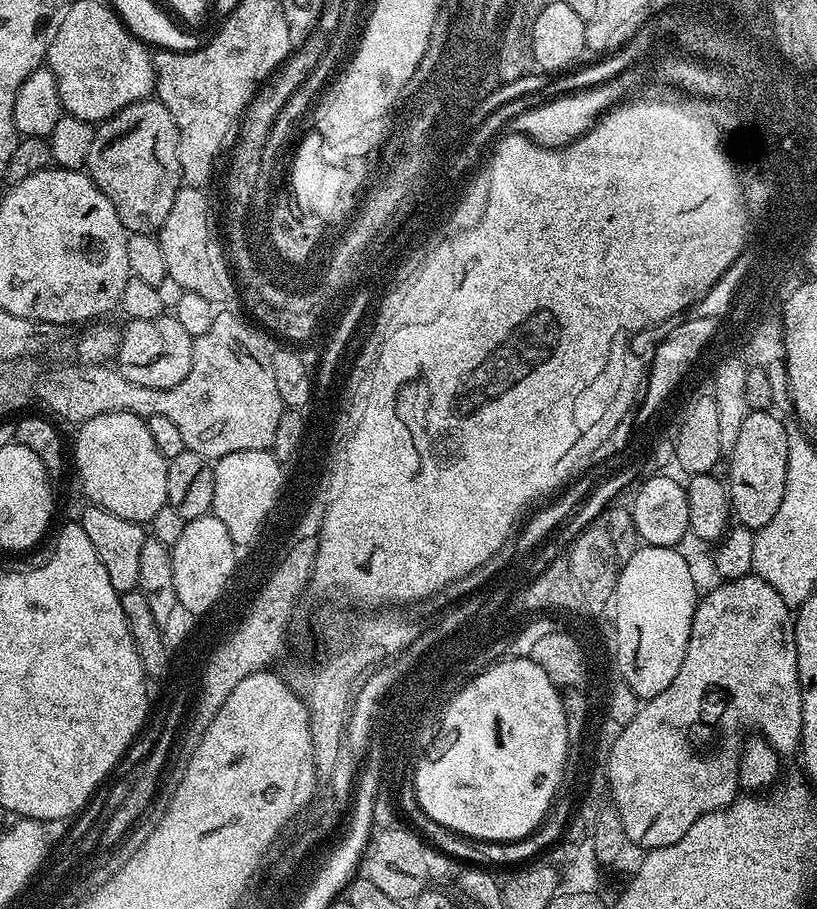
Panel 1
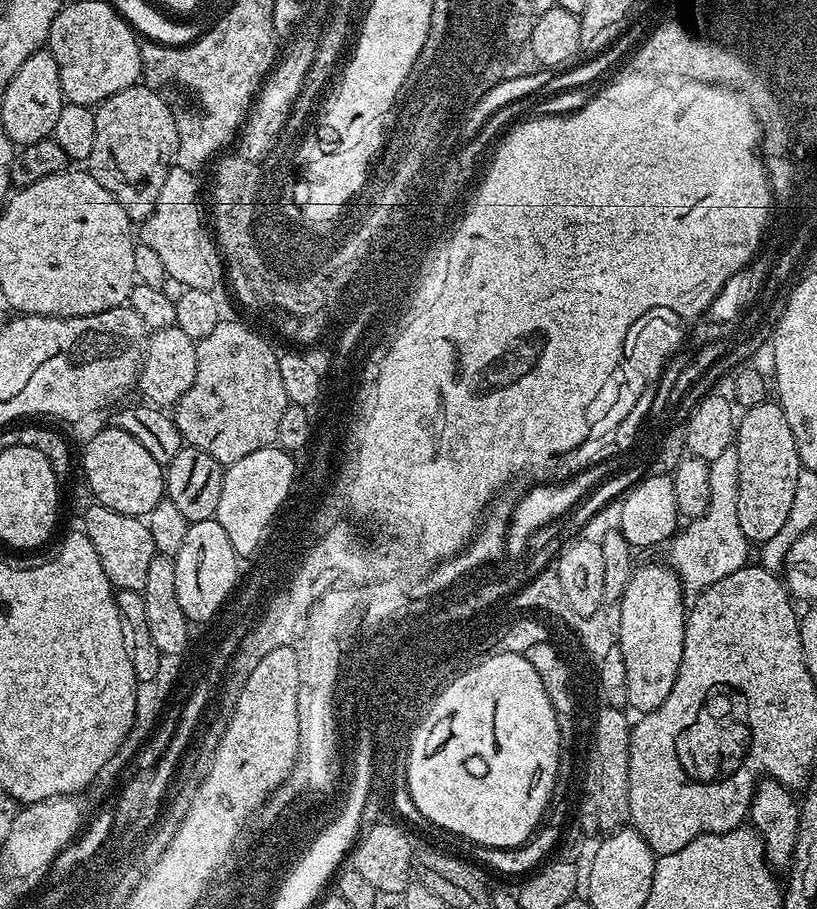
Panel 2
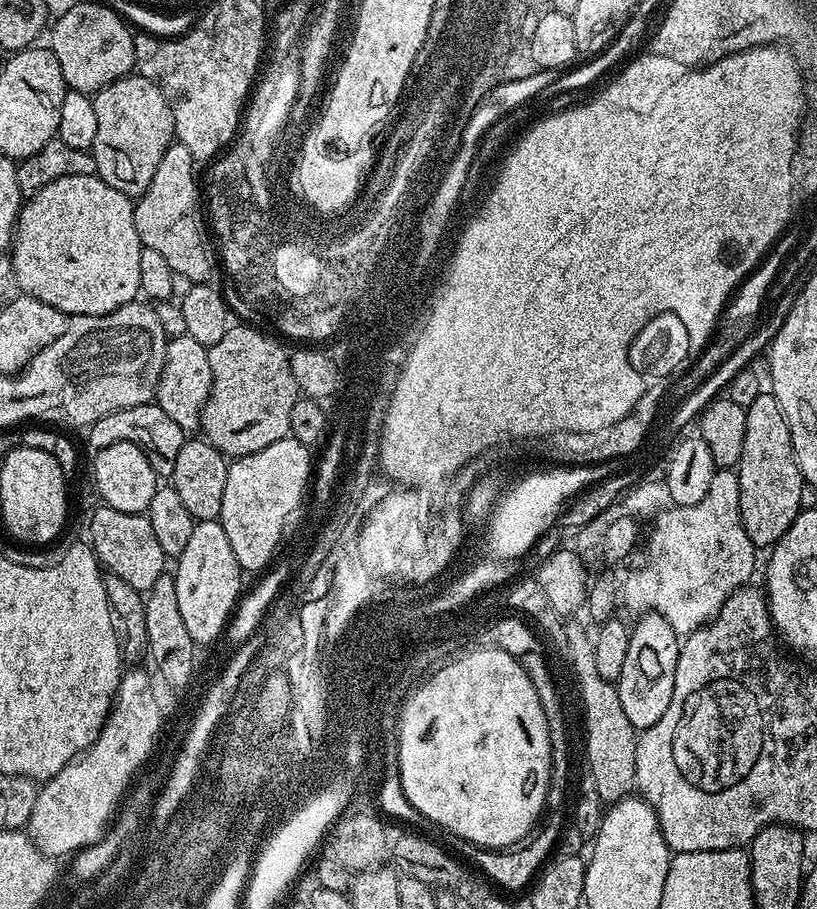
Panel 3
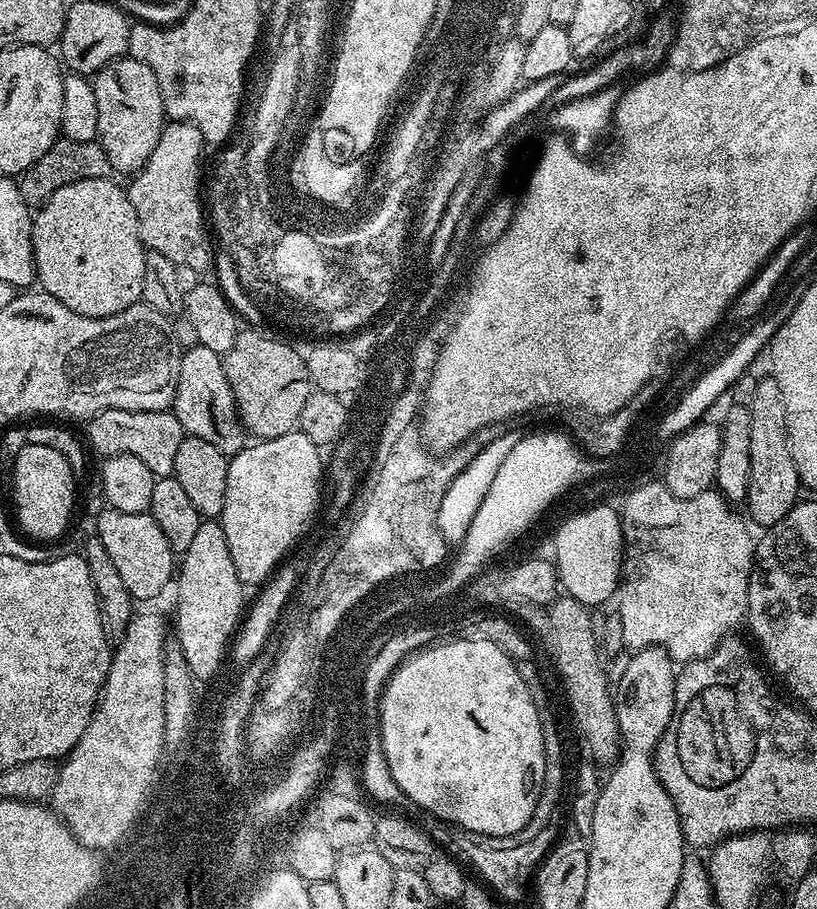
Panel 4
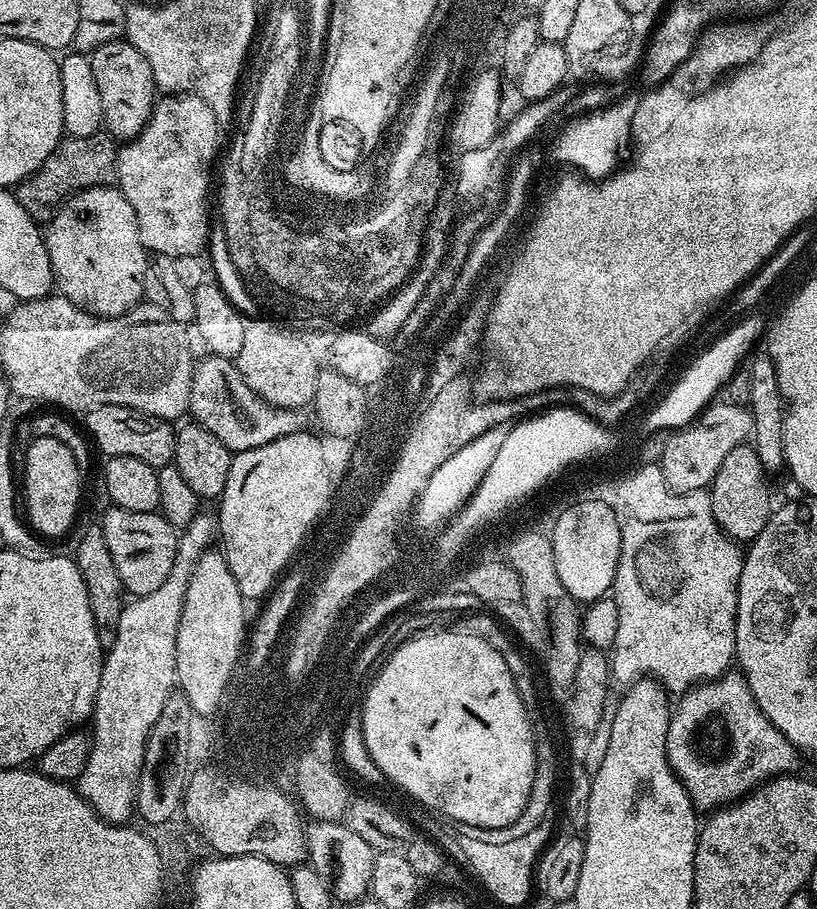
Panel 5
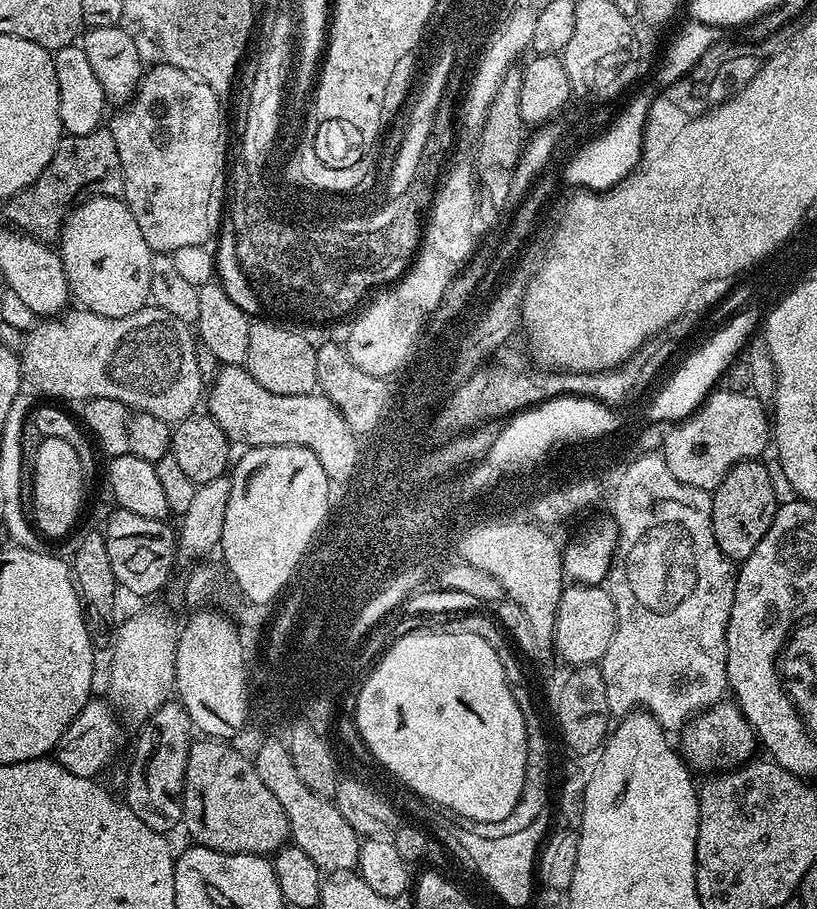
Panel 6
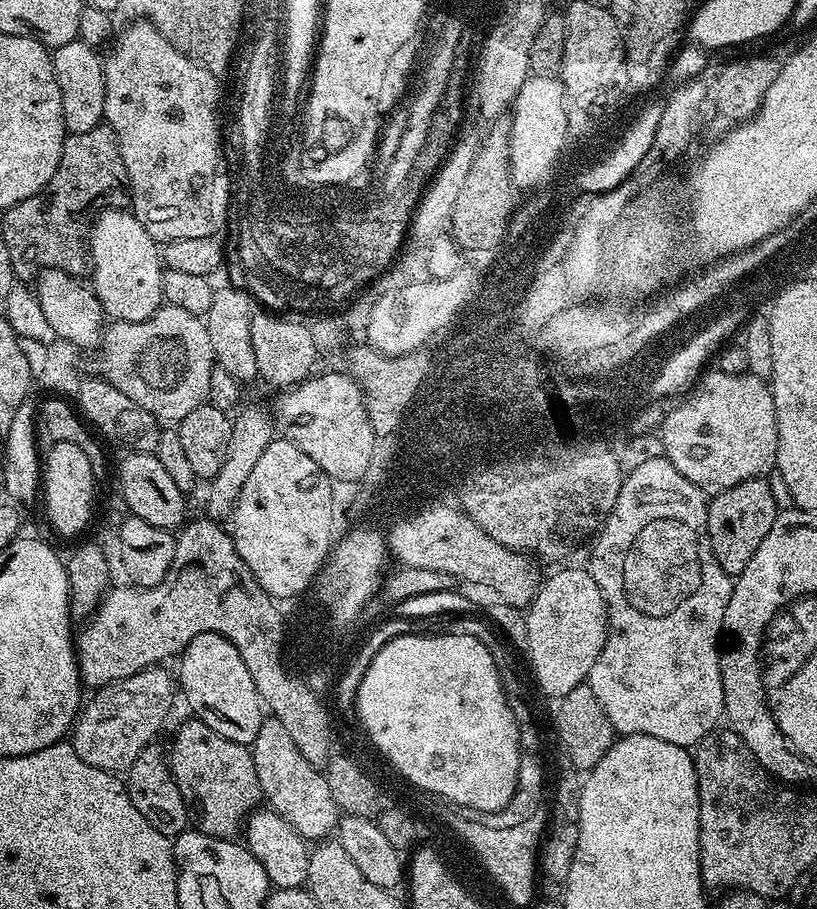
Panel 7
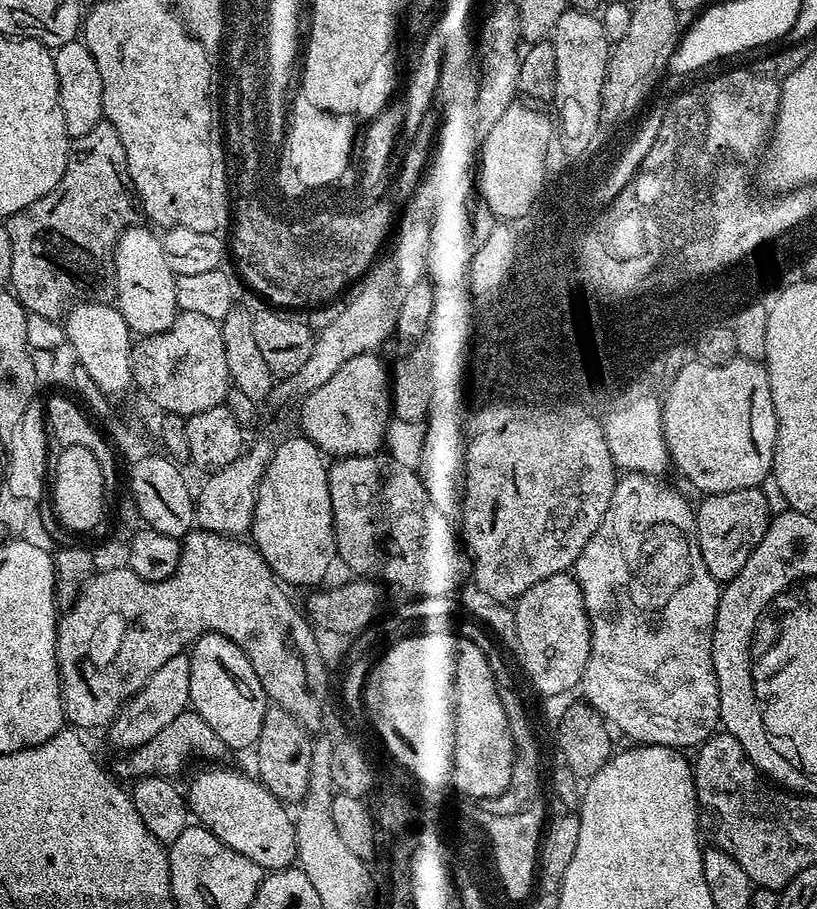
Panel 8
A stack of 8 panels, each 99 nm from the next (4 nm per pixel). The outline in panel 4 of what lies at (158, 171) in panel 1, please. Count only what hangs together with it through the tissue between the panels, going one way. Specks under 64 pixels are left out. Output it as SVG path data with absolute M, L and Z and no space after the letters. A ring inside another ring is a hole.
M123 56L100 68L92 81L95 86L94 94L98 109L98 143L106 150L106 156L117 173L135 174L150 158L150 153L157 146L166 123L161 87L158 86L157 76L150 69L150 66L146 66L144 62Z

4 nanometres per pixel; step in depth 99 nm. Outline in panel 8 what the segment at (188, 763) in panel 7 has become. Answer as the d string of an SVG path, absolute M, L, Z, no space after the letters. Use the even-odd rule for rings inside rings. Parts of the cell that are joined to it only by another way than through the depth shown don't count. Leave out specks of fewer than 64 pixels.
M185 710L182 714L178 714L178 718L174 718L174 722L170 722L170 726L166 726L163 730L158 730L158 734L154 734L154 738L150 738L150 742L142 742L142 746L137 748L129 748L116 760L115 775L124 782L135 782L142 776L163 776L165 778L176 778L176 775L184 768L184 763L191 758L192 755L205 756L205 761L220 762L226 753L226 746L218 738L218 734L214 734L214 730L210 730L210 726L199 714L191 710Z

